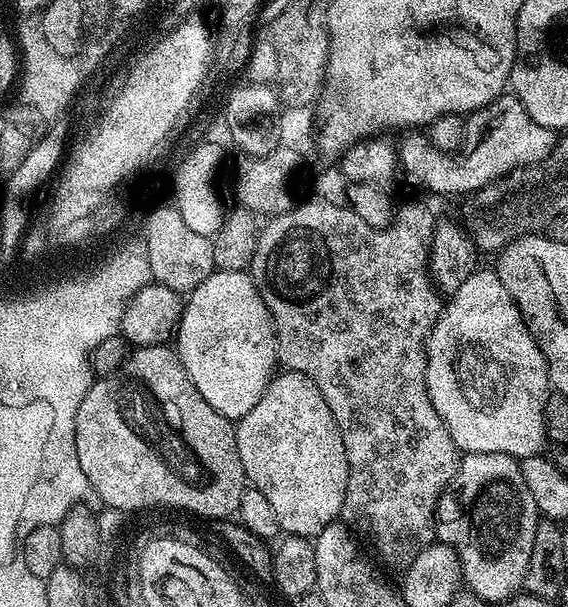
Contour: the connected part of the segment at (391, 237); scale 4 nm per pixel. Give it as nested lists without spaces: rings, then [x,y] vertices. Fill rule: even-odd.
[[[321,199],[313,200],[304,201],[301,205],[300,202],[293,204],[290,211],[277,213],[265,224],[268,226],[260,229],[260,237],[256,240],[256,250],[252,256],[250,276],[272,316],[272,326],[276,329],[277,362],[284,365],[285,370],[306,375],[316,384],[318,391],[322,391],[322,399],[326,399],[326,407],[330,407],[330,415],[334,415],[334,423],[340,429],[348,460],[346,499],[340,512],[343,524],[355,530],[361,538],[368,537],[367,544],[379,547],[382,555],[392,561],[393,567],[404,571],[410,563],[414,563],[414,559],[427,545],[433,544],[436,537],[436,504],[450,479],[454,479],[462,456],[454,439],[450,439],[450,431],[438,415],[426,387],[428,337],[442,312],[441,294],[433,282],[432,274],[428,272],[428,256],[438,217],[437,214],[432,214],[430,206],[423,205],[420,201],[412,201],[395,210],[394,222],[387,229],[375,229],[370,227],[370,223],[363,221],[362,215],[358,215],[355,209],[349,209],[347,205],[334,206]]]

